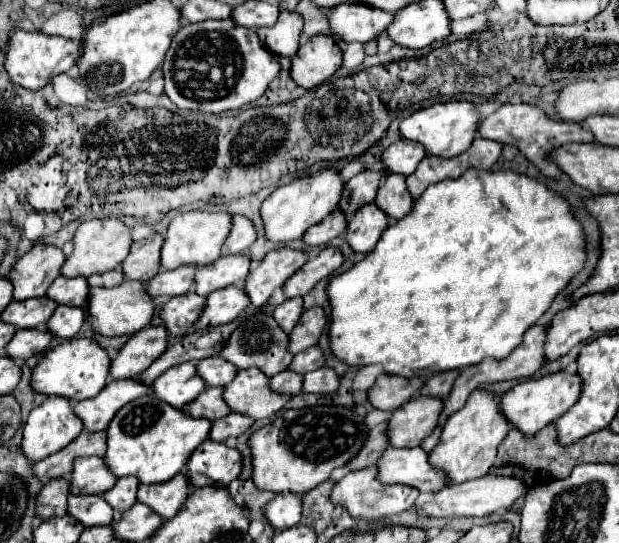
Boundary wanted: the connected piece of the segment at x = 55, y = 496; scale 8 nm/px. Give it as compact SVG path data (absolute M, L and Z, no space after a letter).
M54 478L50 480L42 492L38 494L36 502L36 512L40 518L50 518L50 516L64 516L68 514L66 500L70 496L70 482L64 478Z

